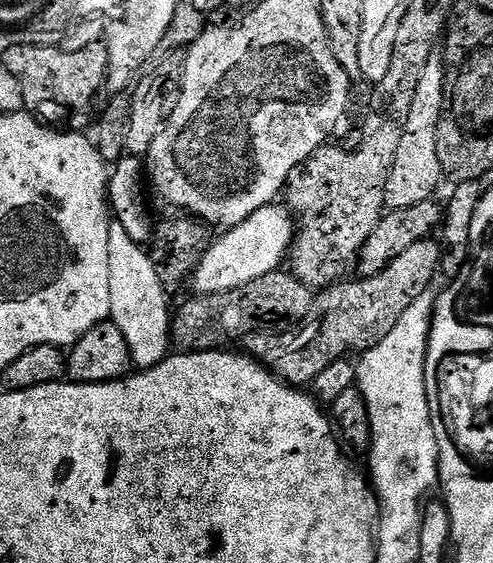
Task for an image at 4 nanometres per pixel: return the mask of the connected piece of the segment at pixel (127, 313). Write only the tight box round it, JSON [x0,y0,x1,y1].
[107,223,171,370]

